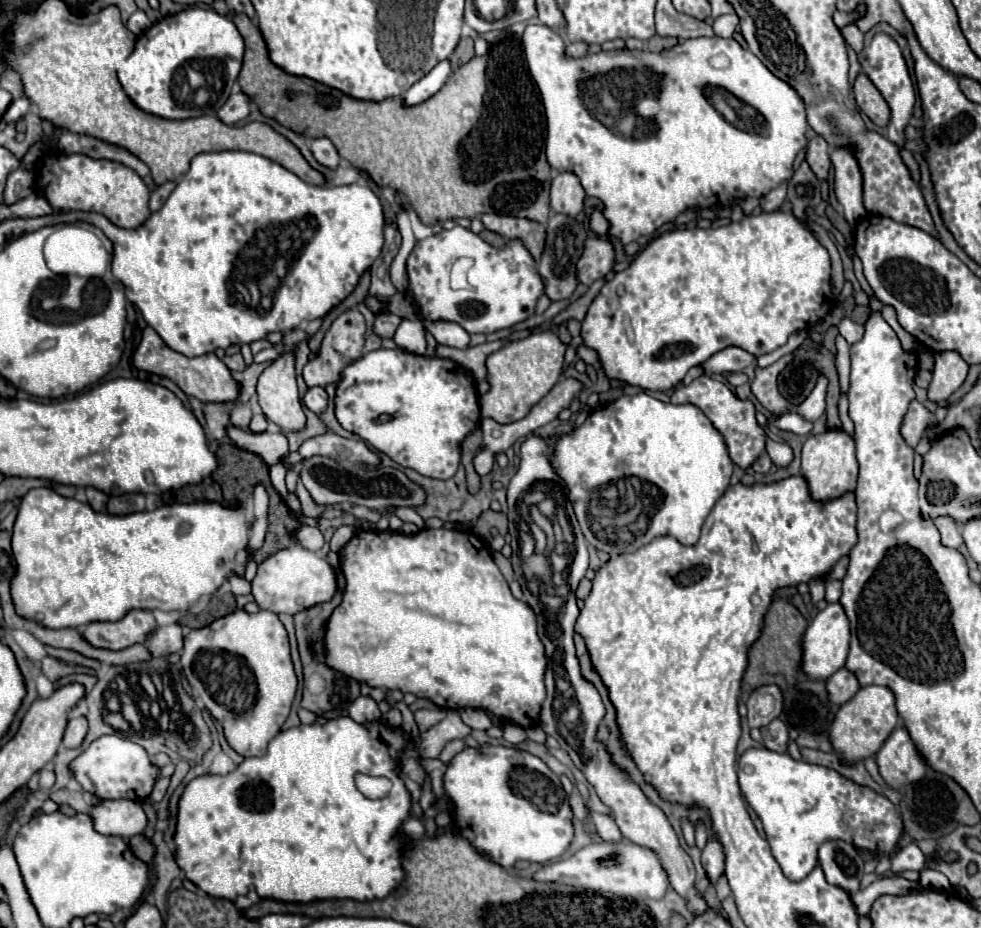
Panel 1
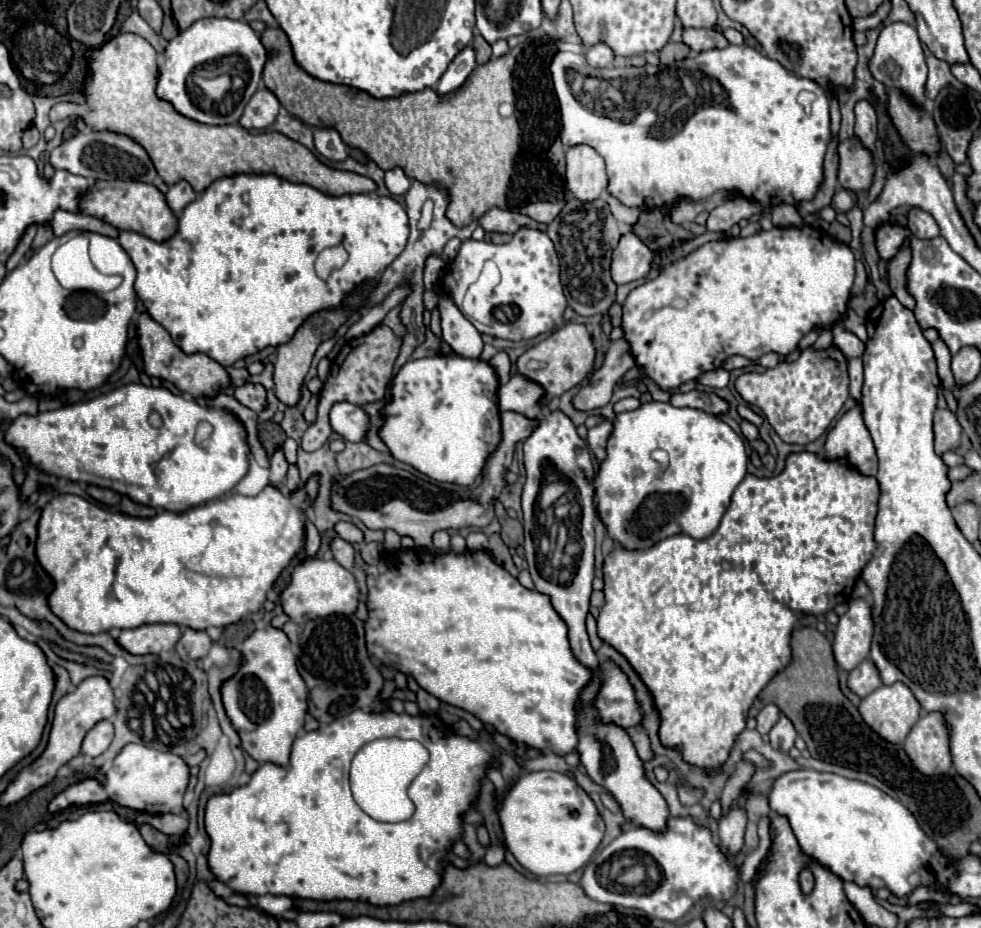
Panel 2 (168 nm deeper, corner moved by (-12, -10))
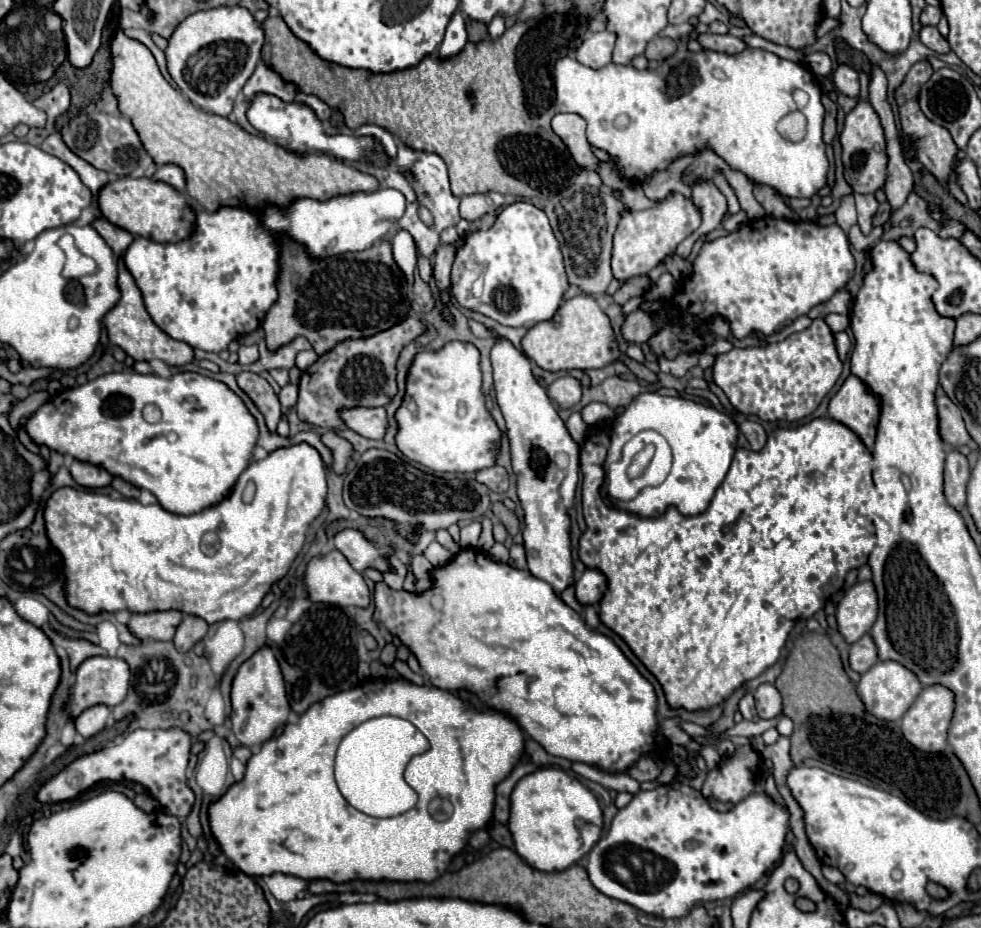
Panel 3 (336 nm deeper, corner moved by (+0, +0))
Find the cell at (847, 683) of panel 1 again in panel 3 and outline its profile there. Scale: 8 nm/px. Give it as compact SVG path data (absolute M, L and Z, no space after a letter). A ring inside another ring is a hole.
M865 634L861 640L857 640L855 644L851 644L851 650L849 650L849 666L855 672L865 674L873 664L877 664L877 648L875 648L871 636Z

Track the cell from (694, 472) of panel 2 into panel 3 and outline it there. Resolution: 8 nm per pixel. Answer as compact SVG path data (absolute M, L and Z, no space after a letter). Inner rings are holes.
M643 392L637 398L633 398L631 404L615 418L605 464L621 460L621 450L625 442L629 442L641 430L657 430L661 436L665 436L673 450L671 472L663 484L655 488L643 488L639 496L629 502L611 500L613 506L645 518L661 516L669 506L675 506L683 516L697 516L705 512L733 460L737 444L737 426L733 418L691 399Z

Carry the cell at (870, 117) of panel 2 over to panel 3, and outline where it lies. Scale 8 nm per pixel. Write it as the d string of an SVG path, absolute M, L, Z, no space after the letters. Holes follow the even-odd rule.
M839 66L835 70L835 86L843 96L857 98L859 96L859 74L851 66Z

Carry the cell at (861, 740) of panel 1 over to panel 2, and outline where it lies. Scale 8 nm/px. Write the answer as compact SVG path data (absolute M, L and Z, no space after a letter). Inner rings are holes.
M895 682L865 696L859 704L859 712L881 738L899 744L921 718L923 708L903 682Z

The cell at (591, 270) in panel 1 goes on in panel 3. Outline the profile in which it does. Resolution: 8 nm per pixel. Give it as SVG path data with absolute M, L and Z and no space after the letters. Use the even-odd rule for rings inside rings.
M673 194L663 200L653 210L641 212L623 212L621 222L613 236L613 256L611 256L611 270L617 280L627 280L633 276L647 274L655 268L665 256L673 254L677 244L691 236L701 224L701 214L693 206L691 200L685 200L681 194Z

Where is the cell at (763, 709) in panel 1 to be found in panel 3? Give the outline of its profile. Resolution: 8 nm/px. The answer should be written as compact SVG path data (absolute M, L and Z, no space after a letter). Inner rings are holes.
M745 694L739 702L739 712L743 714L745 720L753 720L757 716L757 710L755 710L755 700L753 700L753 694Z

